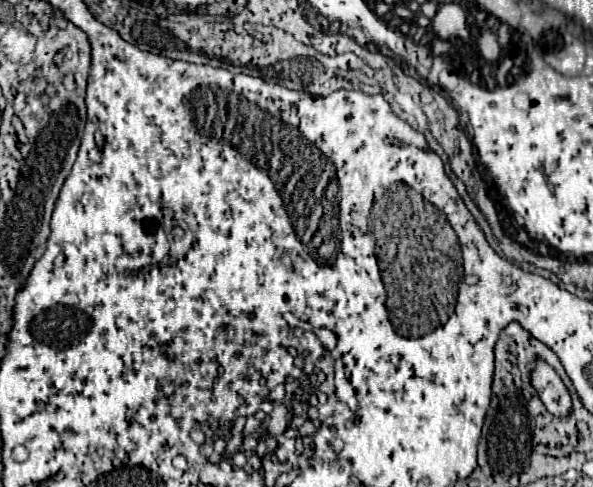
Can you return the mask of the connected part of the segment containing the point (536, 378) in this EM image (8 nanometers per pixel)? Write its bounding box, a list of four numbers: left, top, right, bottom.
[532,362,570,416]

